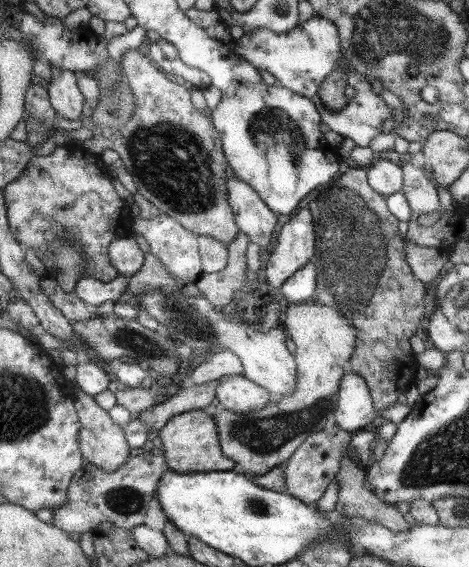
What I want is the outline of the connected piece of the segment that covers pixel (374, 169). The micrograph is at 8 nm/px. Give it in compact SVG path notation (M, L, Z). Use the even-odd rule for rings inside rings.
M386 159L373 162L367 169L367 183L379 195L391 195L402 186L402 169Z

